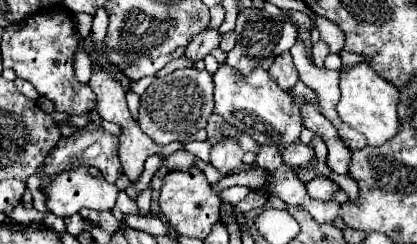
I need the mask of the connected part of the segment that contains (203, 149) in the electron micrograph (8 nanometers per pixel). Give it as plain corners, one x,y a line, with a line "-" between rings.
193,141
184,145
186,151
194,154
194,156
200,158
206,163
210,162
211,147
212,146
208,141

